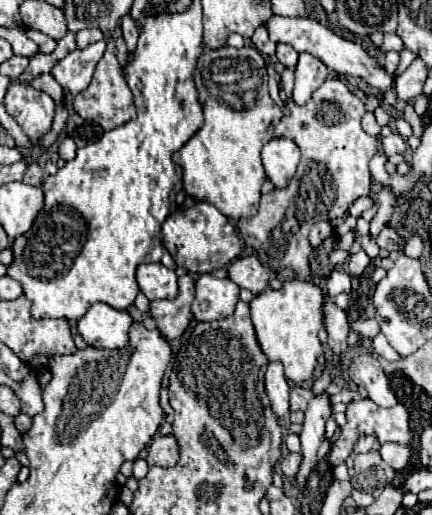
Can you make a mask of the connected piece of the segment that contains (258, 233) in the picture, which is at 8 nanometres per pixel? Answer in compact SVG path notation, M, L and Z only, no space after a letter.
M285 69L281 73L281 83L287 95L287 105L291 109L289 117L283 117L275 127L277 137L293 139L301 149L301 163L297 173L287 183L285 189L275 189L269 195L261 195L261 205L257 215L239 219L237 227L245 245L253 247L259 261L271 271L291 267L301 281L311 279L309 253L311 245L307 241L311 225L325 221L327 215L345 215L355 199L369 195L371 173L369 159L377 151L377 139L361 129L361 117L365 105L355 97L345 83L337 77L327 79L303 107L295 105L291 99L293 91L293 71Z

